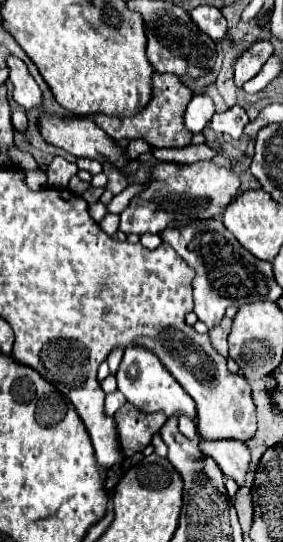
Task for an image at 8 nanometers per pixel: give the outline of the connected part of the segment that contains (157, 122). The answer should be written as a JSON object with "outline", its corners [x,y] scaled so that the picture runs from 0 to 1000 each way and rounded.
{"outline":[[[548,135],[541,157],[548,157],[548,183],[534,183],[534,190],[491,212],[449,220],[392,220],[378,212],[343,212],[336,227],[406,260],[428,260],[442,253],[449,256],[505,253],[541,271],[661,271],[675,260],[675,245],[647,234],[647,208],[661,190],[675,186],[675,168],[633,149],[633,142],[590,135]]]}

